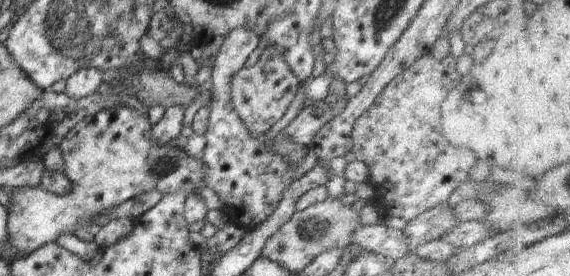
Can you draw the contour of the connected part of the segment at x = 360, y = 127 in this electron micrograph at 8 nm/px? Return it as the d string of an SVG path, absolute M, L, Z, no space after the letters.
M428 52L418 61L397 75L385 89L374 99L374 102L355 120L352 127L352 154L355 159L368 167L369 182L375 187L375 205L382 217L399 217L415 219L420 213L432 207L452 201L456 188L472 179L471 170L477 165L476 155L467 148L458 148L445 141L442 134L441 106L453 91L462 83L462 75L457 71L456 58L450 53L442 60L435 60Z

